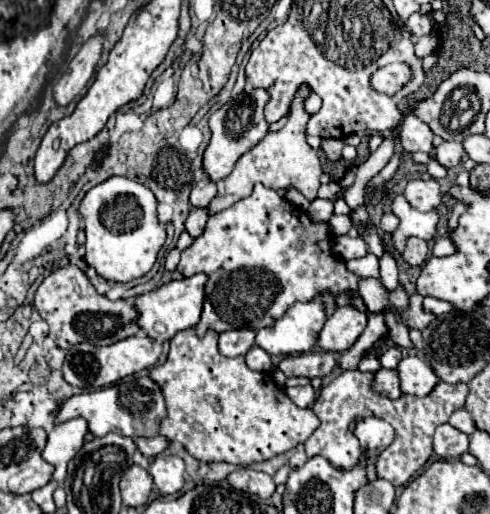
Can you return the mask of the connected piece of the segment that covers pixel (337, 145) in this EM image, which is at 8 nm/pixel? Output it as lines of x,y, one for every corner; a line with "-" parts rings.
325,138
321,142
321,148
325,152
325,156
331,160
331,162
337,162
341,158
341,150
343,150
343,140
335,140
335,138

